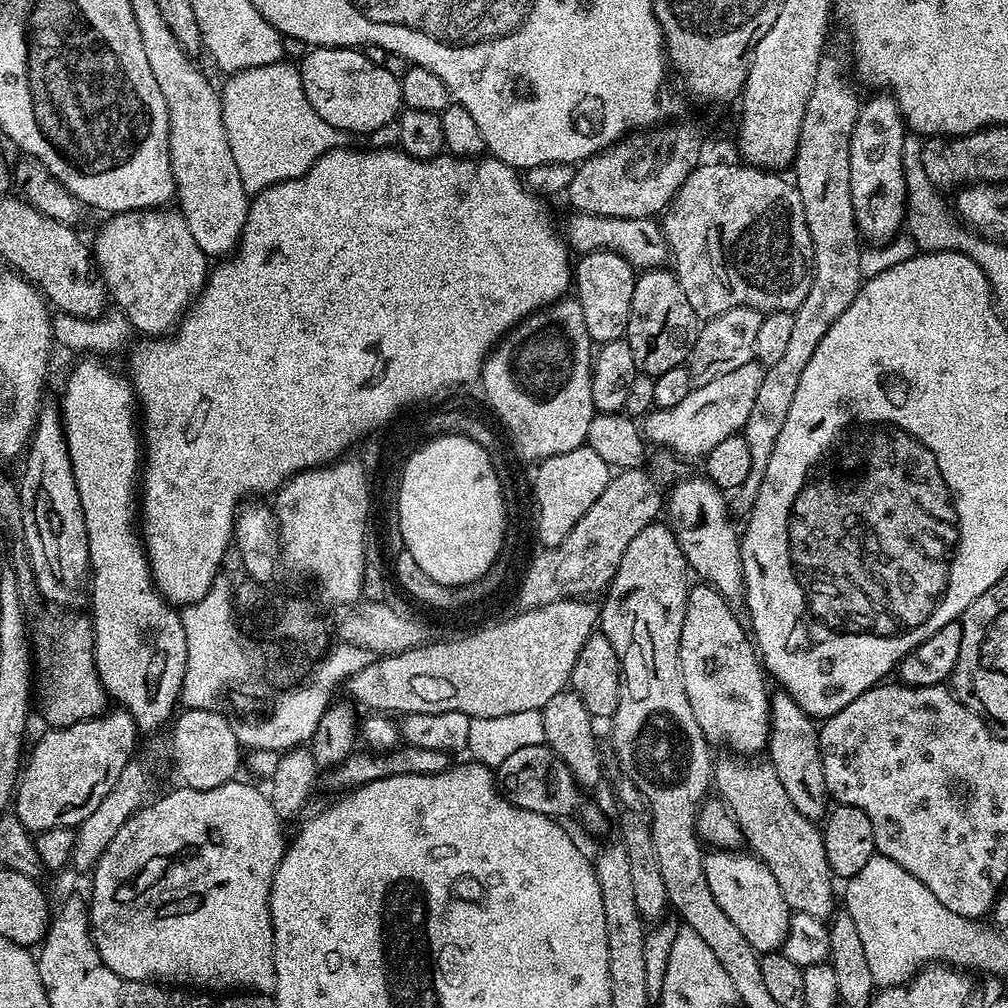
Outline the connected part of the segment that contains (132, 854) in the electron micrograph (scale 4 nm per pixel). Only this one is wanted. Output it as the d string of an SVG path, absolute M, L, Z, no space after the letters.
M232 779L227 784L215 786L210 790L198 790L185 786L177 786L173 792L165 794L161 800L156 800L152 805L141 807L140 811L127 820L127 822L120 827L116 832L112 833L112 841L109 842L104 851L96 857L94 867L96 869L92 872L92 896L90 895L89 922L91 924L93 942L96 944L97 952L101 955L102 962L120 976L122 981L129 980L146 980L149 982L167 982L172 986L191 986L196 990L251 990L256 994L272 994L276 990L276 971L272 965L272 915L268 909L268 899L270 898L270 890L272 889L272 875L278 870L280 860L284 856L286 847L286 836L280 833L280 824L282 824L281 817L276 815L271 799L267 795L264 796L252 784L239 784L239 779Z

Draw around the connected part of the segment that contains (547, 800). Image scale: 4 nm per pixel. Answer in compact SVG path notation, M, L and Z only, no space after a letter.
M545 743L522 746L522 750L514 750L514 754L510 754L510 758L506 758L506 762L502 762L495 769L494 775L500 791L508 797L512 804L517 804L519 808L541 812L543 816L561 818L560 816L570 815L580 804L581 785L576 783L572 772L566 766L566 762L557 758L552 753L552 749Z

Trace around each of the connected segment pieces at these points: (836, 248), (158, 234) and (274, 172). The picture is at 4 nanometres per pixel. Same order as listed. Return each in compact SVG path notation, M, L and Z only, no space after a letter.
M828 58L821 59L818 74L814 82L814 90L810 94L810 102L806 102L806 114L802 118L802 130L796 147L794 169L796 177L794 183L798 194L802 198L802 206L806 214L806 226L810 230L812 239L812 281L806 298L797 306L794 313L794 331L790 334L790 343L782 353L779 362L764 368L762 386L758 386L758 398L754 398L754 407L750 409L750 418L746 418L742 434L750 446L750 474L746 482L737 488L730 500L733 513L751 512L754 502L758 498L758 490L762 486L762 478L766 474L766 465L770 463L770 454L774 454L774 442L778 442L778 434L782 434L782 426L786 423L786 414L790 414L790 405L794 403L794 394L798 390L798 381L802 378L802 370L814 358L814 350L818 350L818 342L826 338L826 330L842 318L842 314L854 302L860 292L862 283L862 240L860 231L856 229L856 219L850 198L850 138L860 113L862 96L852 89L850 81L844 77L844 68Z
M167 207L147 208L109 215L96 236L96 248L94 246L94 264L111 303L113 300L124 311L125 318L148 338L159 338L175 329L189 304L204 289L210 271L209 257L205 256L198 242L194 242L194 234L190 234L190 226L186 226L184 217L179 211L168 211Z
M281 62L254 66L250 70L231 73L222 84L220 105L222 106L222 122L226 126L226 138L230 142L230 154L234 154L234 166L238 166L238 178L242 178L242 186L250 194L266 190L284 180L293 180L304 176L314 166L322 154L335 148L345 147L346 133L340 128L330 126L310 106L306 98L306 90L302 86L300 69L295 63Z

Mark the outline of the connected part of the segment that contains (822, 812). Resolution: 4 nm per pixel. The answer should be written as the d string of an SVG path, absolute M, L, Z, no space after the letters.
M783 690L771 693L768 716L772 719L772 729L768 732L767 759L777 771L778 779L798 813L813 822L823 821L830 811L830 797L826 774L822 770L817 721L805 714L792 695Z

